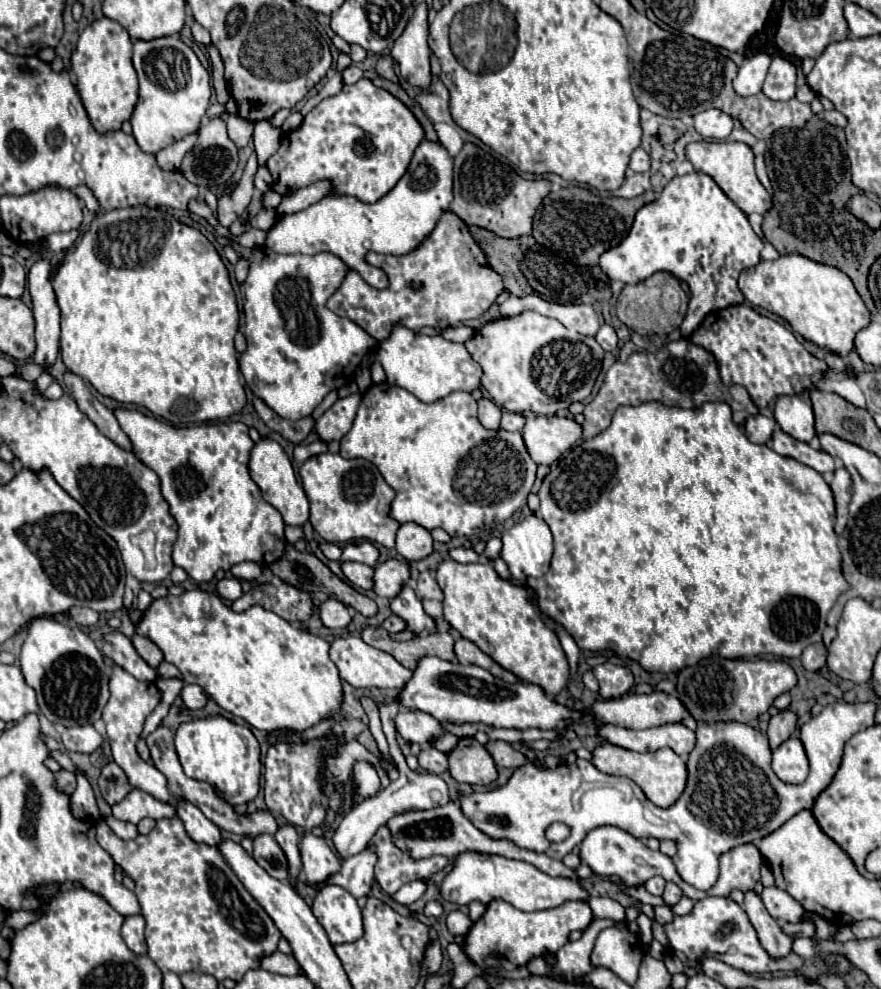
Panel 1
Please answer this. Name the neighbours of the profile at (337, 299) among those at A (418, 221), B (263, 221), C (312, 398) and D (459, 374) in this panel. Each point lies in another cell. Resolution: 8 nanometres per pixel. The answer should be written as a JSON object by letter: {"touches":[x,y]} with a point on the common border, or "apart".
{"A":{"touches":[411,249]},"B":"apart","C":{"touches":[348,317]},"D":{"touches":[394,327]}}

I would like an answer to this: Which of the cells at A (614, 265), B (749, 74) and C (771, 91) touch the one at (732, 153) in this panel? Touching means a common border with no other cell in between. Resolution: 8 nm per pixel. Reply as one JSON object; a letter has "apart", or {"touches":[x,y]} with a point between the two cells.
{"A":{"touches":[722,190]},"B":"apart","C":"apart"}

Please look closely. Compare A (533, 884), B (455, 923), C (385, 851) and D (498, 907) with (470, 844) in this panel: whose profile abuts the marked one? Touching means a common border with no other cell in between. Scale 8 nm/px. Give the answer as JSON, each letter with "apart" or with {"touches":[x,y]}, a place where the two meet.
{"A":{"touches":[516,859]},"B":"apart","C":{"touches":[410,850]},"D":"apart"}

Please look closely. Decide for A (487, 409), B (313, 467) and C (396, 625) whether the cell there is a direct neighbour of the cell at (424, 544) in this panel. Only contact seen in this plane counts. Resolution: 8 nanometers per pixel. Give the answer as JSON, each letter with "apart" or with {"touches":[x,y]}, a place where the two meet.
{"A":"apart","B":{"touches":[395,536]},"C":"apart"}

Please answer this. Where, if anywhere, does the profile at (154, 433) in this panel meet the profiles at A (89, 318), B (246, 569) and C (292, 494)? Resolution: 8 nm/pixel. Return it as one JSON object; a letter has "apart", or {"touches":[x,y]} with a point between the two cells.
{"A":{"touches":[188,425]},"B":{"touches":[247,561]},"C":{"touches":[260,488]}}

